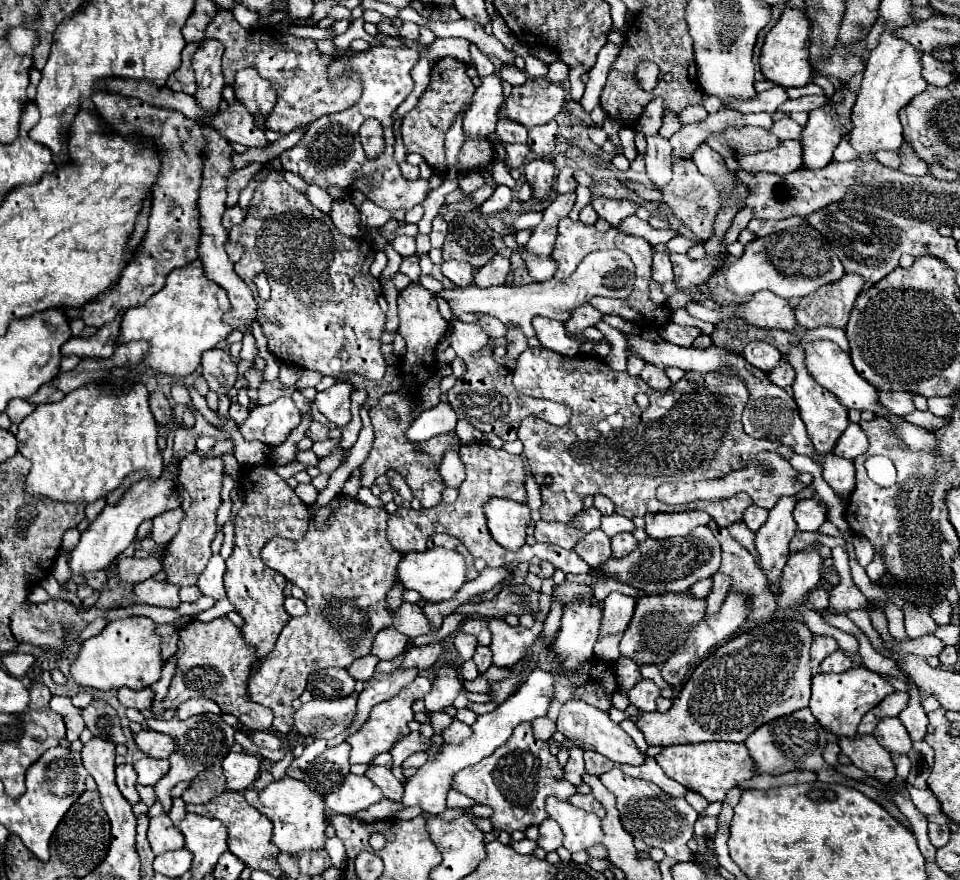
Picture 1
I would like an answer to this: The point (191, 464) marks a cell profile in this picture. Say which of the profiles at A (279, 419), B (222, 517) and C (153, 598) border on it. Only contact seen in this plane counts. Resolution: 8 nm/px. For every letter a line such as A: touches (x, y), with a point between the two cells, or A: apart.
A: apart
B: touches (216, 514)
C: touches (172, 583)

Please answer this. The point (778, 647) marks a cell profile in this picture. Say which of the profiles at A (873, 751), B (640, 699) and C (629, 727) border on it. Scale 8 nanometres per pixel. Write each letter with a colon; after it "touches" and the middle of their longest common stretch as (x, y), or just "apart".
A: apart
B: touches (648, 711)
C: touches (642, 734)

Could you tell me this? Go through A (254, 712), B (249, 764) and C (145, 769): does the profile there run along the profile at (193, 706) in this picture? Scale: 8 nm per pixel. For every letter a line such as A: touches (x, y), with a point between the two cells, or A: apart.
A: touches (202, 697)
B: apart
C: apart

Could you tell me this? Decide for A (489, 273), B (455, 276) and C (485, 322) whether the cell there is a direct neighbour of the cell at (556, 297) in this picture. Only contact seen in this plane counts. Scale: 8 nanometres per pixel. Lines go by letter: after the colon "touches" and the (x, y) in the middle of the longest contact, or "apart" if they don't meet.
A: touches (488, 286)
B: touches (464, 287)
C: touches (493, 317)

